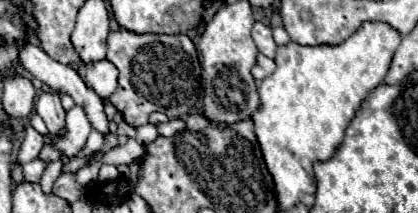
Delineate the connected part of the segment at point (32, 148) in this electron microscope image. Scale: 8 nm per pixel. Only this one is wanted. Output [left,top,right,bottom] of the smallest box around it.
[19,124,43,164]

